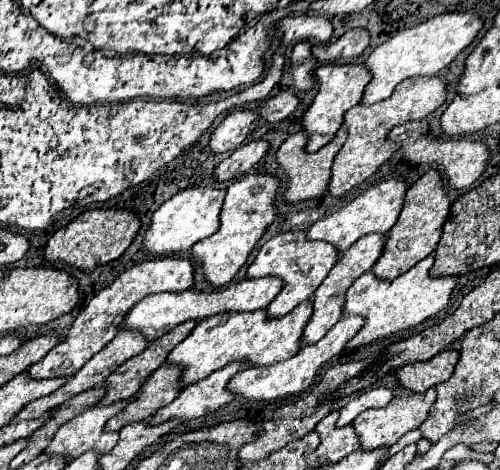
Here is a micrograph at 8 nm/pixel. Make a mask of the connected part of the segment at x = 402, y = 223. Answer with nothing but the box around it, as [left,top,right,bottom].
[373,170,451,280]

